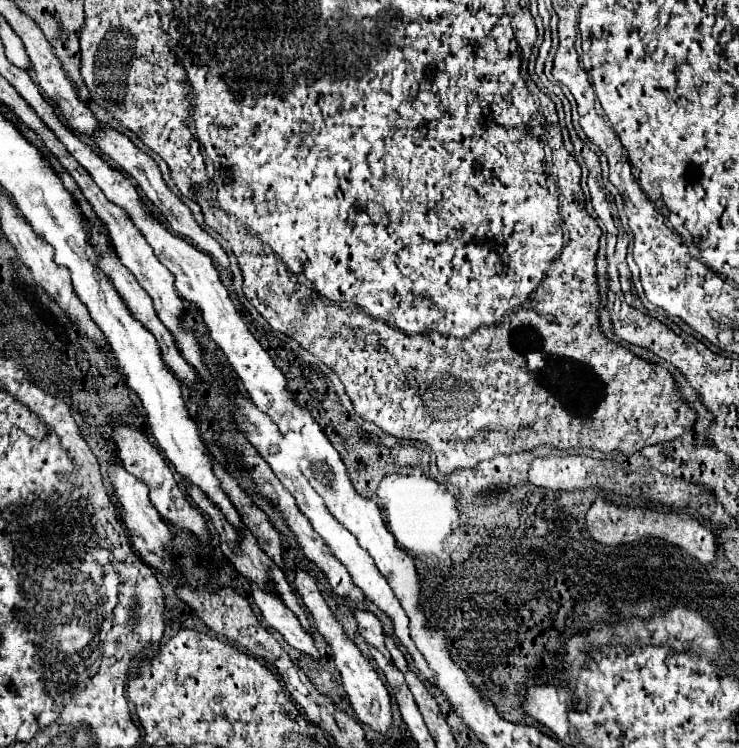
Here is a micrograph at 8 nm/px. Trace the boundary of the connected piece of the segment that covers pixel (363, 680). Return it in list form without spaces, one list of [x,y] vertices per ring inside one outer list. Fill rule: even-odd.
[[[295,566],[293,572],[295,572],[295,588],[301,594],[303,604],[307,606],[307,610],[315,618],[315,630],[325,638],[325,642],[331,648],[331,658],[333,658],[337,670],[341,672],[343,688],[347,692],[347,696],[349,696],[349,702],[351,702],[357,718],[363,724],[371,726],[375,732],[387,732],[389,726],[391,726],[391,698],[389,698],[387,686],[381,682],[379,674],[375,672],[375,668],[371,668],[369,660],[361,654],[361,650],[355,646],[355,642],[345,636],[343,626],[337,622],[337,618],[333,616],[331,608],[327,606],[327,602],[325,602],[321,590],[319,590],[315,578],[309,572],[305,572],[303,568],[299,568],[299,566]]]

